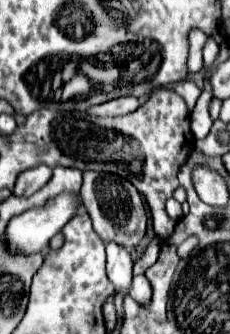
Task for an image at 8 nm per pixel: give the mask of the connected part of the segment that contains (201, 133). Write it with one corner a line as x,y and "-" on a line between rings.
205,82
205,90
201,92
201,98
197,100
197,106
191,114
191,132
197,140
205,138
205,134
209,132
213,120
209,118
209,112
207,112
207,104
211,100
211,90
209,90
209,82

